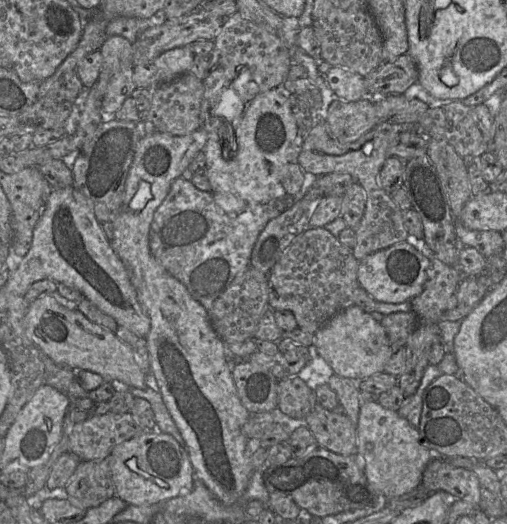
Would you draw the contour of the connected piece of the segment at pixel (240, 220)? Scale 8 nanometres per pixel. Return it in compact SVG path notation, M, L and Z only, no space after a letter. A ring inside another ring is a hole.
M179 177L177 179L175 179L170 187L170 191L168 193L168 195L166 196L166 198L164 199L164 201L161 203L161 205L157 208L157 210L154 213L154 217L153 217L153 221L151 223L151 228L150 228L150 235L149 235L149 242L150 242L150 250L151 253L153 254L153 256L155 257L155 259L175 278L177 278L179 281L181 281L186 288L188 289L189 293L191 294L191 296L197 300L201 305L204 306L204 308L209 312L209 318L210 318L210 311L215 303L215 301L218 299L218 297L229 287L229 285L231 284L231 282L235 279L235 277L238 274L242 274L248 267L250 267L250 257L251 257L251 253L253 250L253 247L258 239L259 234L261 233L261 231L265 228L265 226L267 225L268 221L271 218L274 218L276 216L278 216L280 213L282 213L283 211L286 210L287 207L290 207L293 203L293 199L291 199L291 197L289 196L281 196L279 198L276 198L275 200L272 200L269 203L266 204L259 204L259 203L247 203L246 204L246 209L244 212L225 212L223 211L215 202L214 196L212 194L212 192L207 192L207 191L201 191L198 188L195 187L195 185L191 182L191 180L186 180L183 177Z

